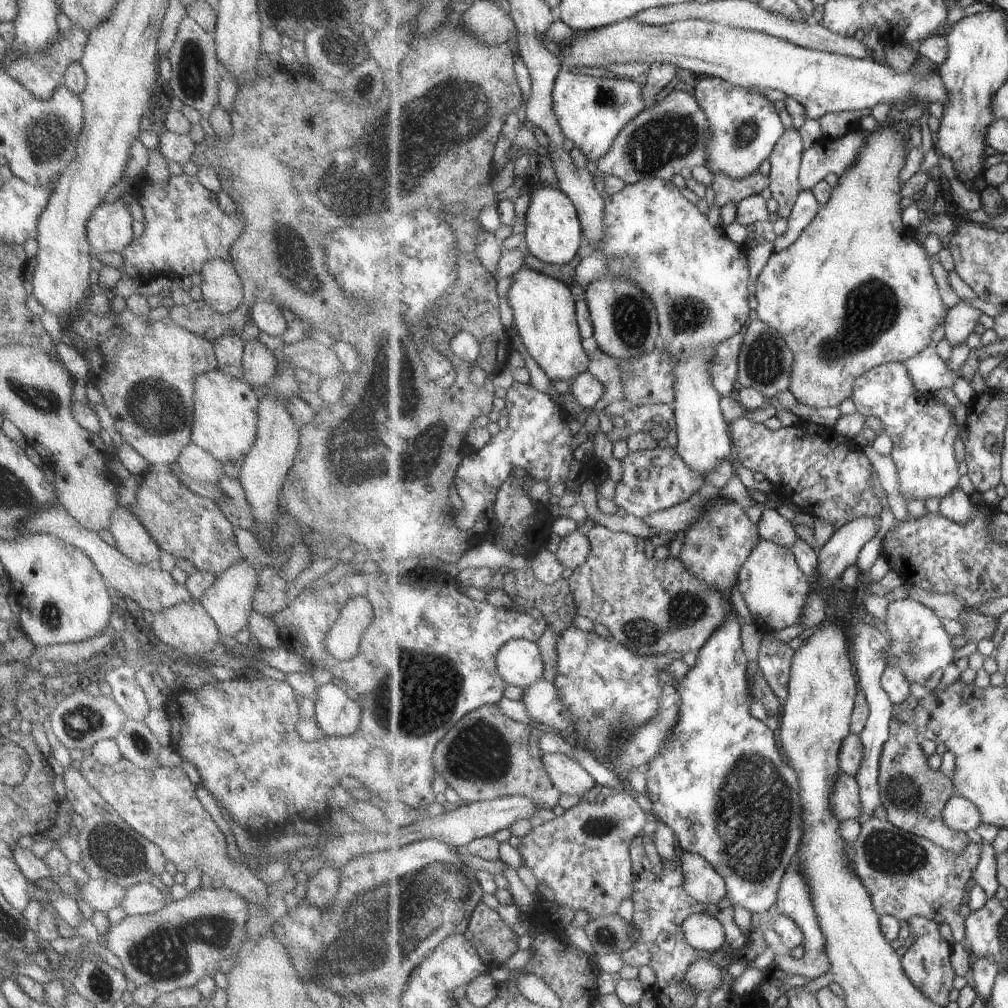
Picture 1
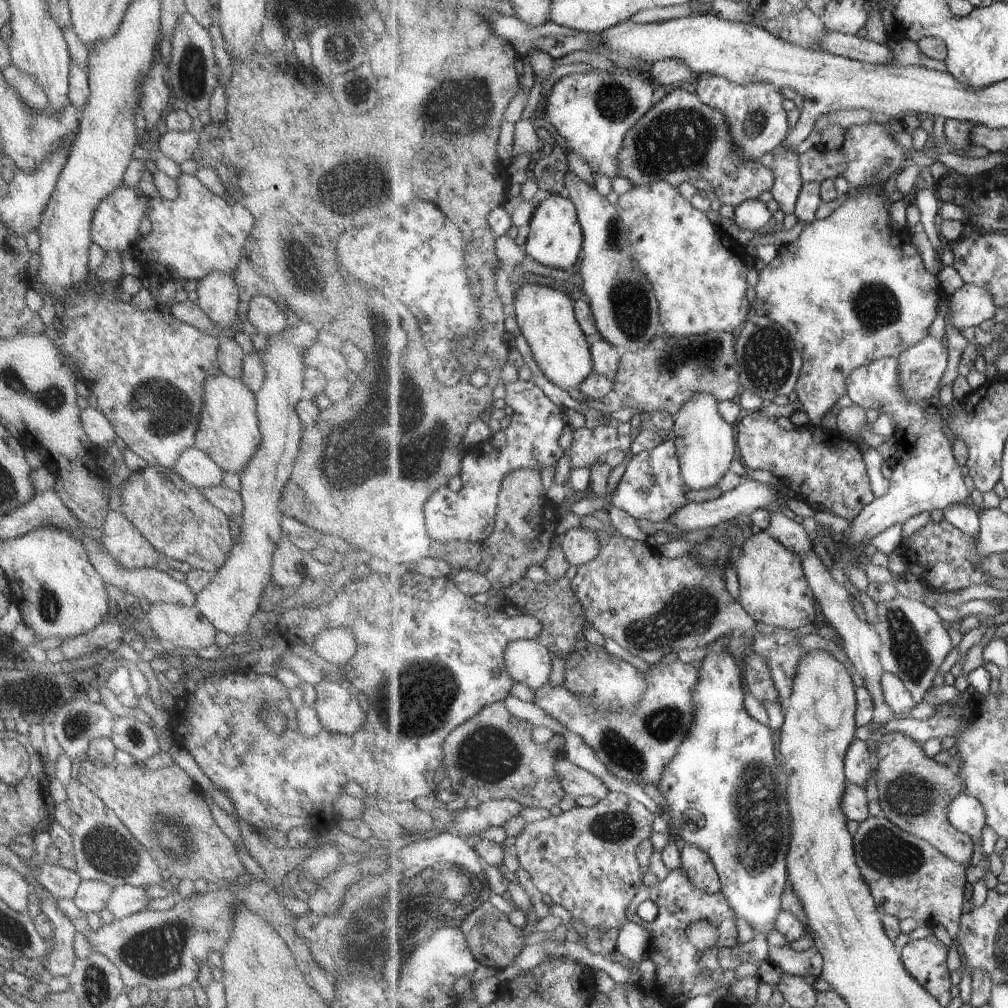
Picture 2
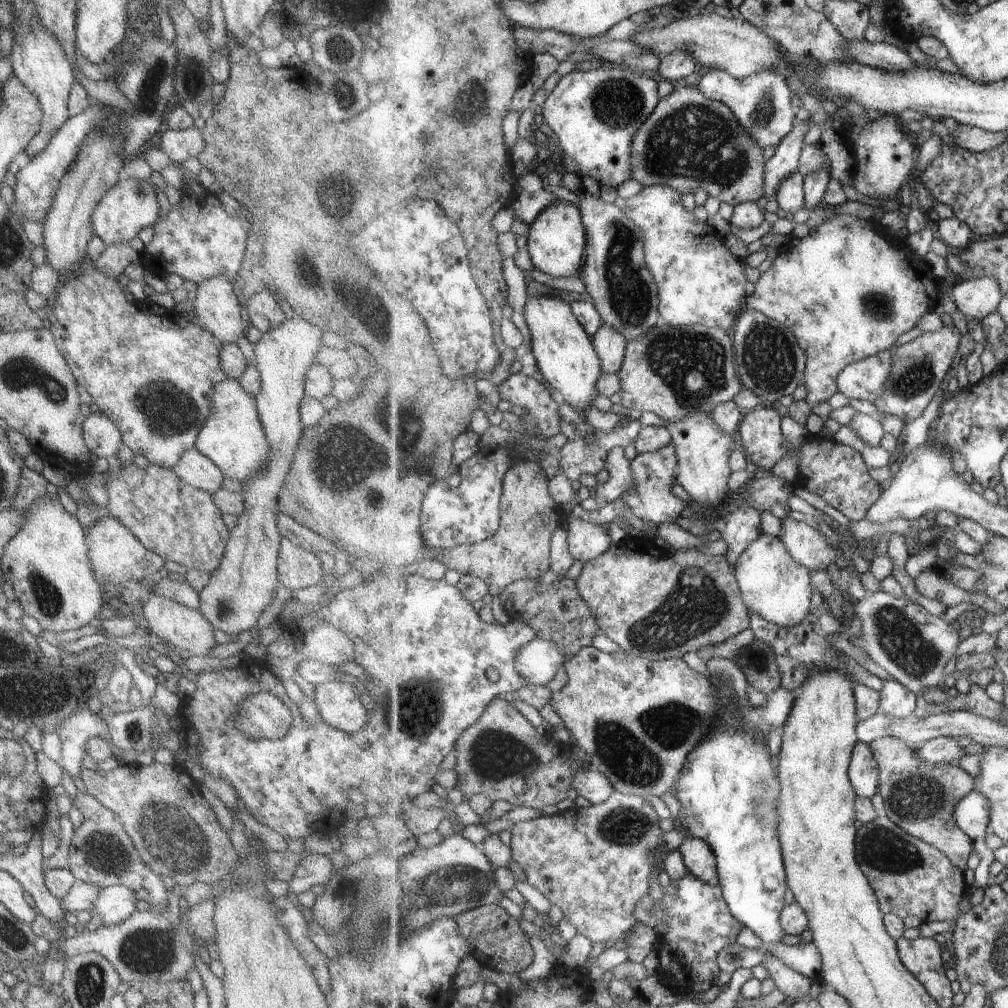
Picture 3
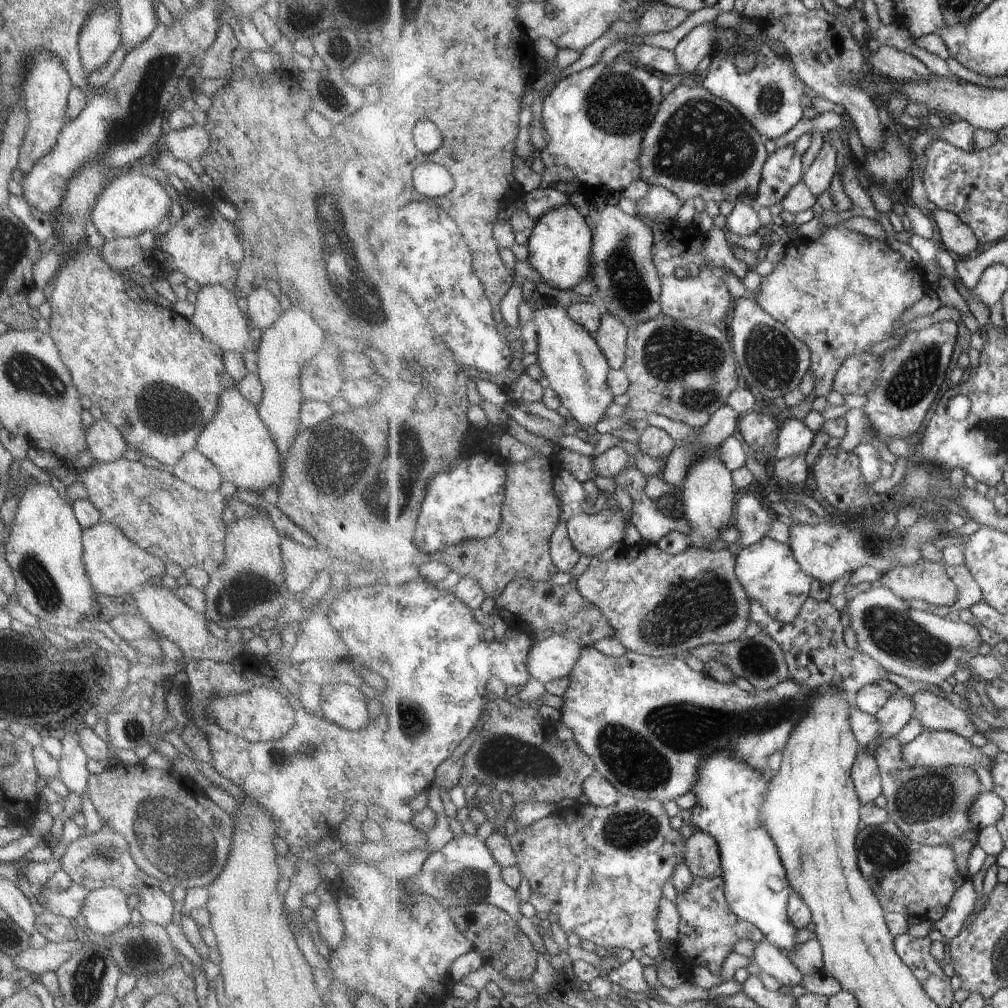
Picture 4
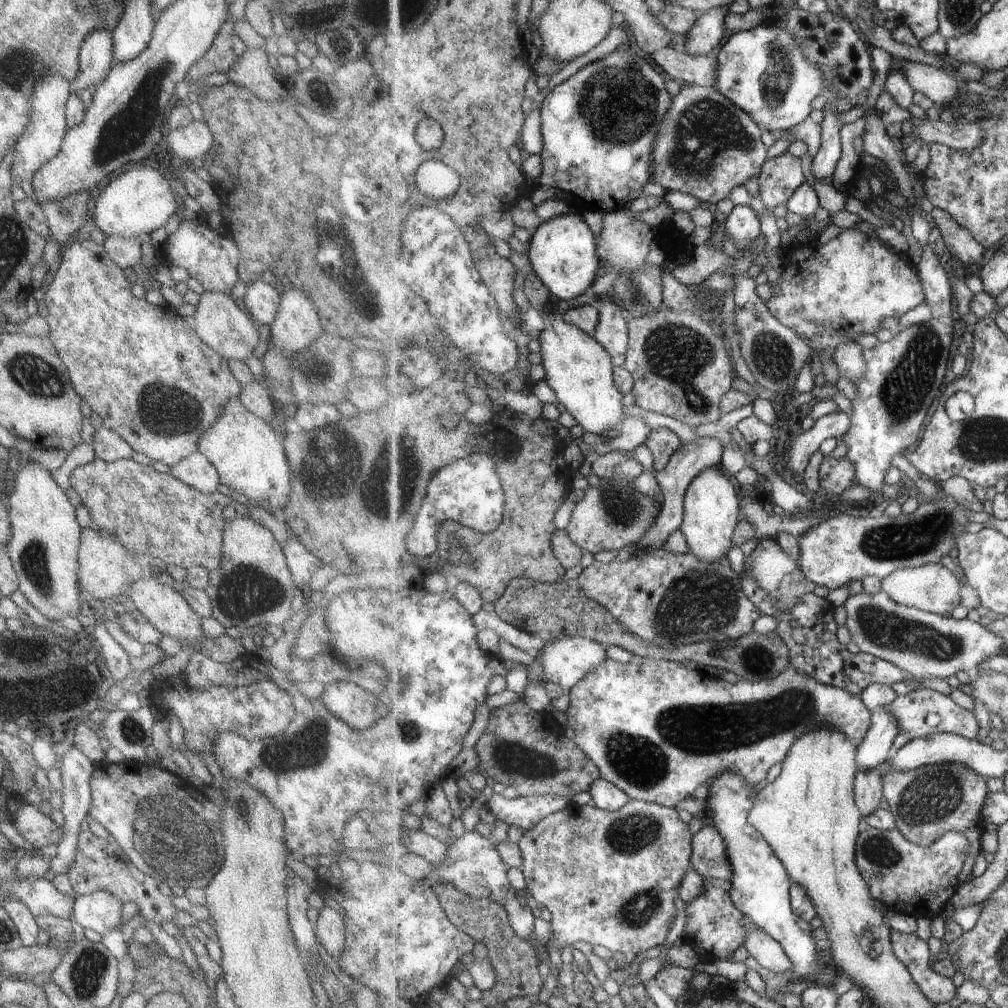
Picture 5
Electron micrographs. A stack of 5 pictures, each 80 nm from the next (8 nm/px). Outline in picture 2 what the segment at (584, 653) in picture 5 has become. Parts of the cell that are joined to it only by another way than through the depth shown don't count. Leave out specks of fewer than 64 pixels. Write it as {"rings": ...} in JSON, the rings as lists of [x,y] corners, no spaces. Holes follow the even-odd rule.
{"rings":[[[537,638],[519,640],[507,650],[506,666],[513,680],[537,691],[551,680],[553,654]]]}

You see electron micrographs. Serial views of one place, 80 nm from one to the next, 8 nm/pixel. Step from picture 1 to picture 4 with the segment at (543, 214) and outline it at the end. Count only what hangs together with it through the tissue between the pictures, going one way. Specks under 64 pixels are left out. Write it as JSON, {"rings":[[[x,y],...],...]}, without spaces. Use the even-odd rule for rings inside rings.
{"rings":[[[561,206],[545,214],[532,228],[527,246],[527,262],[545,282],[552,282],[560,291],[573,290],[578,282],[590,280],[595,268],[594,235],[584,211],[578,206]]]}

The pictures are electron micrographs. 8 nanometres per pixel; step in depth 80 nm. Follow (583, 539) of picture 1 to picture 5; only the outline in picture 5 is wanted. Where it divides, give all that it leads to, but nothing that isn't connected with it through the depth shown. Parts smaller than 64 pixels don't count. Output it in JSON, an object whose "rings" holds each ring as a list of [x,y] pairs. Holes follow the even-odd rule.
{"rings":[[[625,478],[624,481],[601,479],[598,488],[588,486],[583,500],[574,507],[570,523],[565,530],[583,551],[594,555],[603,551],[617,552],[625,547],[637,546],[654,526],[653,518],[658,518],[661,507],[648,496],[638,492],[633,494],[628,482],[631,482],[631,478]],[[651,501],[655,508],[647,508]],[[639,506],[643,508],[639,510]]]}

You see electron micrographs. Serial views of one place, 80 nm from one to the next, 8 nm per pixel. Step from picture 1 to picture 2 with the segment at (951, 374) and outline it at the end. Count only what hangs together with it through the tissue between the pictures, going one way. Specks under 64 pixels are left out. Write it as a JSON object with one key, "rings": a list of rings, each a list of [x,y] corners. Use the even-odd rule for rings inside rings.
{"rings":[[[927,335],[927,338],[899,354],[899,388],[909,402],[927,404],[941,386],[949,362],[947,345],[943,346],[941,339]]]}

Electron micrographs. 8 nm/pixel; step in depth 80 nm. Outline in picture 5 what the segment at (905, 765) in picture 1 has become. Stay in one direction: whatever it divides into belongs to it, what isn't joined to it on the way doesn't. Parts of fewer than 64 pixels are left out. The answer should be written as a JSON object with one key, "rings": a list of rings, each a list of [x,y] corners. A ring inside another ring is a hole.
{"rings":[[[887,759],[877,771],[883,774],[884,797],[889,804],[890,812],[895,816],[897,829],[901,830],[907,840],[917,846],[929,847],[951,830],[959,830],[967,834],[971,842],[970,857],[967,858],[965,868],[960,874],[960,884],[975,880],[977,877],[973,876],[973,866],[976,857],[983,852],[981,836],[987,825],[983,818],[983,806],[989,796],[989,788],[987,788],[989,778],[959,762],[926,765],[921,769],[903,772],[891,768]]]}

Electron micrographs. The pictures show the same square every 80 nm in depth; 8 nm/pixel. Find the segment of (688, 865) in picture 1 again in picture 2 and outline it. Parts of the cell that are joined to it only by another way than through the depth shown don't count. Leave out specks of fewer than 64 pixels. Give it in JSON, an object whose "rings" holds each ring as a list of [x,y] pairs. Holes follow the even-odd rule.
{"rings":[[[683,843],[680,845],[682,868],[689,874],[691,882],[710,894],[722,891],[719,874],[715,869],[711,856],[699,846]]]}

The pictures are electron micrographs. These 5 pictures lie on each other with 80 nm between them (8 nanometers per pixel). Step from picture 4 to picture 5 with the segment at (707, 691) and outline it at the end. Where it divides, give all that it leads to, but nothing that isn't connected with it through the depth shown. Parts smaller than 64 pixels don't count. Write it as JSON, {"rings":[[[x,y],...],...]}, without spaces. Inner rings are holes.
{"rings":[[[633,655],[628,664],[603,660],[569,693],[567,726],[573,729],[578,746],[599,768],[602,779],[625,790],[631,799],[667,808],[673,808],[677,800],[692,798],[699,786],[725,772],[737,772],[753,788],[761,787],[771,766],[783,763],[795,742],[811,730],[823,726],[839,728],[857,747],[871,728],[872,713],[859,695],[823,684],[811,678],[811,674],[797,670],[793,662],[771,680],[749,682],[739,677],[735,684],[730,684],[700,669],[689,670],[681,662]]]}

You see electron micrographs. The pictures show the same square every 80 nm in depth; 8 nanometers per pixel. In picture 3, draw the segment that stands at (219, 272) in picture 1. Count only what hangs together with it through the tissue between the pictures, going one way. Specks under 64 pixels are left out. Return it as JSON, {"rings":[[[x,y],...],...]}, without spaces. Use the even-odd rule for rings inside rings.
{"rings":[[[209,278],[196,284],[193,300],[193,323],[211,334],[222,346],[236,344],[244,335],[241,310],[231,282],[223,278]]]}

